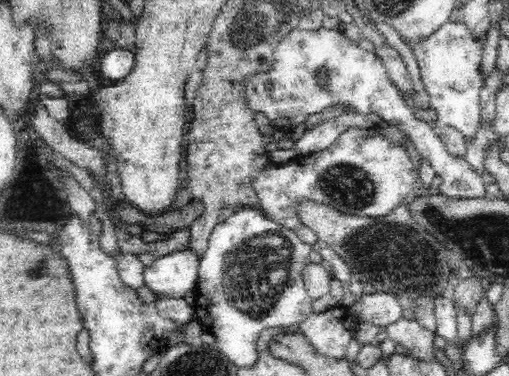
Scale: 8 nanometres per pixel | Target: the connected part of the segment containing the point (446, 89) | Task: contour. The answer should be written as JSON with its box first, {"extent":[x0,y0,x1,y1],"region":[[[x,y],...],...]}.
{"extent":[410,22,485,145],"region":[[[447,22],[429,38],[410,47],[419,65],[430,106],[437,111],[438,122],[461,132],[466,145],[472,142],[482,123],[480,90],[485,80],[481,75],[482,47],[482,38],[473,37],[465,24],[453,22]]]}

